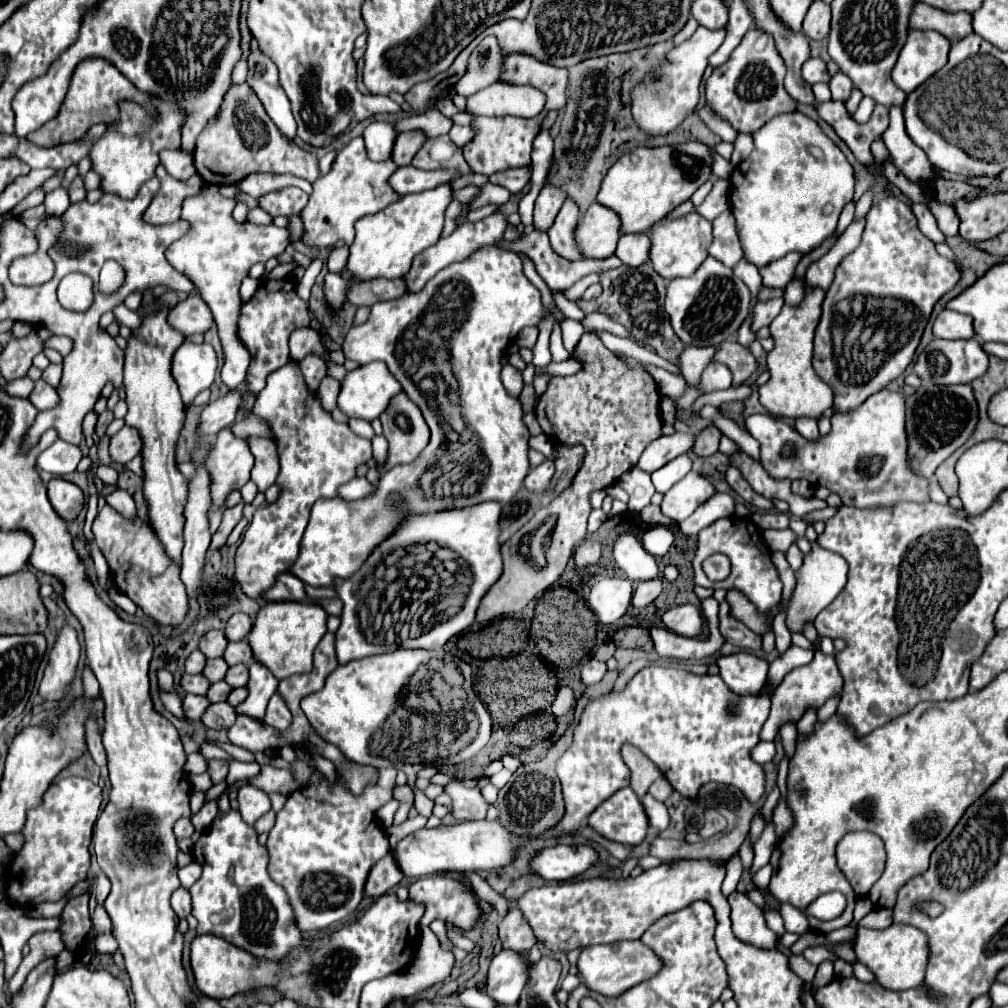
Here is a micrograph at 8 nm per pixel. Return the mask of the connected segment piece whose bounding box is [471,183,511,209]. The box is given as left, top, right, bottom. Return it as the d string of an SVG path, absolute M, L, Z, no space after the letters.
M487 183L483 189L481 189L481 195L471 203L471 209L477 209L481 205L487 205L487 203L495 203L495 205L503 205L507 203L511 197L511 193L507 189L501 189L501 185L493 185L493 183Z

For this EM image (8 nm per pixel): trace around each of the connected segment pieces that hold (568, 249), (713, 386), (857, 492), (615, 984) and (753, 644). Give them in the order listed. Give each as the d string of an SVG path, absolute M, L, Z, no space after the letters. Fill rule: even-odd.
M567 197L565 203L563 203L563 207L561 207L561 211L557 213L553 225L547 231L553 251L559 253L561 257L569 259L569 261L583 259L581 253L579 253L579 249L577 249L575 237L573 237L575 235L575 227L577 227L577 219L579 219L579 209Z
M709 361L709 365L703 369L703 391L727 389L729 379L731 379L729 367L725 367L721 363L715 363L715 361Z
M881 389L881 393L873 393L867 397L853 413L835 413L831 417L831 431L825 437L819 437L815 441L807 441L803 435L799 435L791 425L787 425L781 417L773 415L749 415L745 419L745 429L759 441L761 447L761 465L765 471L779 479L807 479L813 487L827 487L833 493L837 493L843 501L843 505L849 507L889 507L899 501L929 501L927 489L929 481L923 477L917 477L911 473L909 457L907 457L907 435L905 435L905 405L903 405L903 393L893 393L889 389ZM783 443L797 445L795 457L783 457L781 447Z
M619 941L609 945L593 945L585 947L577 959L577 969L583 977L583 983L605 997L617 997L631 989L633 985L647 981L661 969L661 961L655 957L655 953L643 945L641 941Z
M726 601L719 607L719 630L727 643L737 645L747 651L759 651L761 649L761 637L757 637L749 627L737 621L730 615L730 607Z

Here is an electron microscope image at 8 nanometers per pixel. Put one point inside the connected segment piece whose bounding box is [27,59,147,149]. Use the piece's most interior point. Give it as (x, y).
(96, 85)

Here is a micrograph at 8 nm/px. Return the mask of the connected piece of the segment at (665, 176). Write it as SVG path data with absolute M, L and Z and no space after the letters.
M681 143L665 147L639 147L621 157L601 181L597 203L613 209L621 221L621 233L641 233L687 201L707 177L711 177L711 147Z

